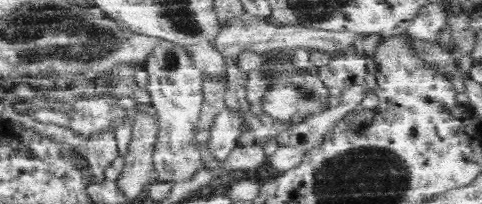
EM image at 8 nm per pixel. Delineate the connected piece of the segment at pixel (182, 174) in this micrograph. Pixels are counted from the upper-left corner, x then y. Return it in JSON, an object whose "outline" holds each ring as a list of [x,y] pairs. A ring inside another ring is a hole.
{"outline":[[[164,39],[153,47],[143,65],[147,70],[147,94],[156,109],[158,123],[158,137],[153,153],[157,178],[160,182],[186,181],[204,168],[199,149],[192,145],[196,122],[205,98],[203,74],[192,63],[185,47]]]}

